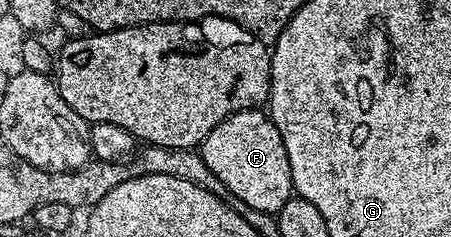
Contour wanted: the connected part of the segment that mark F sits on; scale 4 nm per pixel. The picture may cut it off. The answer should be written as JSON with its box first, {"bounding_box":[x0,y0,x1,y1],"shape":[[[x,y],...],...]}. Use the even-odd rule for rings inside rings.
{"bounding_box":[198,109,294,215],"shape":[[[247,109],[230,115],[218,123],[210,135],[206,135],[206,139],[198,146],[198,151],[206,167],[210,167],[210,171],[222,179],[225,190],[238,195],[238,199],[254,207],[254,211],[275,215],[294,196],[290,159],[286,159],[282,135],[278,135],[278,127],[274,127],[267,112]]]}

